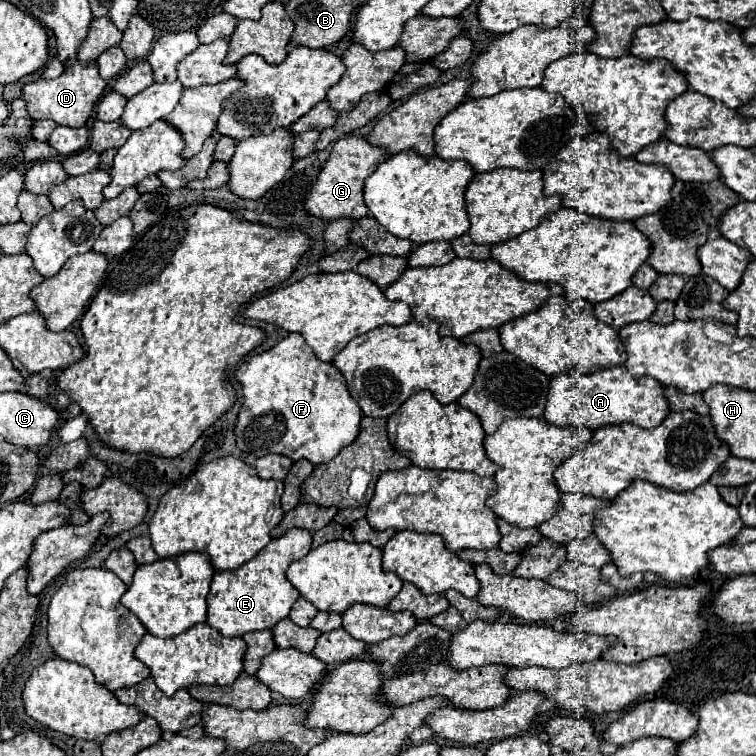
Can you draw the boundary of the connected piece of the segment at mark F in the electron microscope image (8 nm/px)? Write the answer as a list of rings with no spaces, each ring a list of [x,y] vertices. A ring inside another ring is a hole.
[[[288,334],[274,348],[242,362],[234,376],[242,386],[244,398],[234,434],[236,446],[246,454],[254,454],[258,458],[266,454],[282,454],[286,458],[292,458],[294,462],[306,458],[312,464],[322,464],[330,462],[330,458],[334,458],[340,448],[348,446],[358,436],[362,412],[350,398],[344,376],[338,374],[338,370],[330,362],[320,362],[306,346],[306,342],[302,342],[300,334]]]

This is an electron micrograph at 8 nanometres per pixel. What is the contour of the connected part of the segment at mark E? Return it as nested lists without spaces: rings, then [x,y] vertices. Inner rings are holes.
[[[294,528],[288,530],[284,536],[270,540],[266,548],[262,548],[252,560],[248,560],[240,568],[216,572],[210,584],[206,622],[228,638],[244,636],[246,632],[274,628],[274,624],[288,616],[292,604],[300,598],[298,590],[290,586],[290,582],[286,580],[286,568],[290,566],[290,562],[306,556],[310,544],[312,544],[310,532]]]

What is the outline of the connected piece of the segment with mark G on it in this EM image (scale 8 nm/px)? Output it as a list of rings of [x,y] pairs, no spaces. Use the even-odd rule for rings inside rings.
[[[362,136],[340,138],[332,146],[324,168],[320,170],[318,180],[316,180],[314,188],[310,190],[310,194],[306,198],[306,212],[310,216],[318,216],[318,218],[328,220],[328,222],[330,220],[338,220],[338,218],[358,220],[358,218],[368,216],[368,208],[366,208],[364,198],[362,198],[362,186],[364,186],[364,180],[384,160],[388,160],[386,152],[382,152],[382,148],[370,146]]]

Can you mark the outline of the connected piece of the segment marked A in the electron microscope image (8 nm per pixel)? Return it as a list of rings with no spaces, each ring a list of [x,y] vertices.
[[[608,366],[590,374],[580,374],[576,368],[570,368],[550,378],[550,394],[542,418],[556,426],[590,430],[620,422],[632,422],[640,428],[656,428],[668,412],[670,410],[662,396],[662,384],[652,378],[636,380],[624,366]]]

